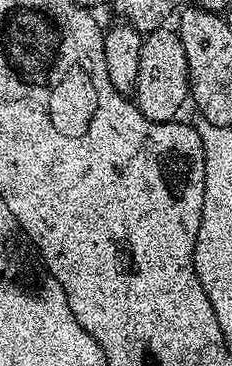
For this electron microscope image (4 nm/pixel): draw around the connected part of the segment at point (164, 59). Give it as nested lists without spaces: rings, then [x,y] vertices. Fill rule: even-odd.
[[[168,26],[148,32],[142,38],[139,53],[139,81],[135,92],[139,113],[143,113],[147,121],[171,123],[180,116],[177,114],[189,98],[189,66],[187,52],[183,50],[183,41],[178,37],[176,30]]]

